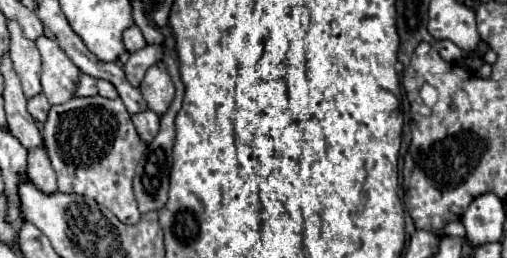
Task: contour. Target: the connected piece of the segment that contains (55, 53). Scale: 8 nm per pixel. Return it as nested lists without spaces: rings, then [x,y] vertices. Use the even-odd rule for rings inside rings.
[[[40,35],[36,47],[42,55],[42,91],[52,105],[66,103],[76,89],[80,69],[58,47],[56,39]]]

